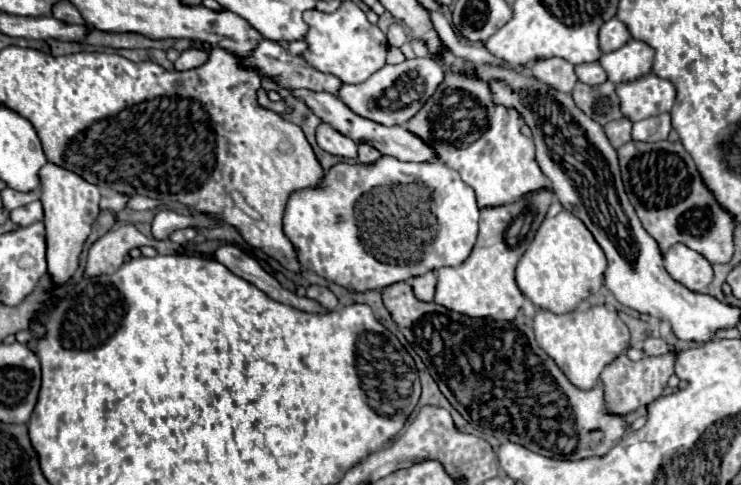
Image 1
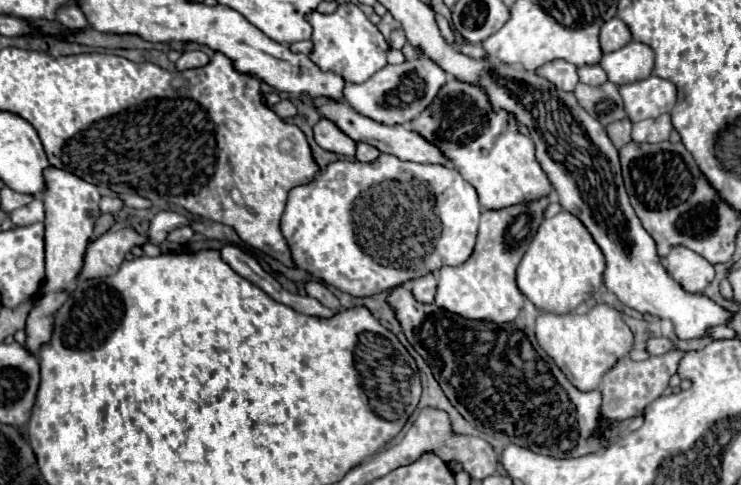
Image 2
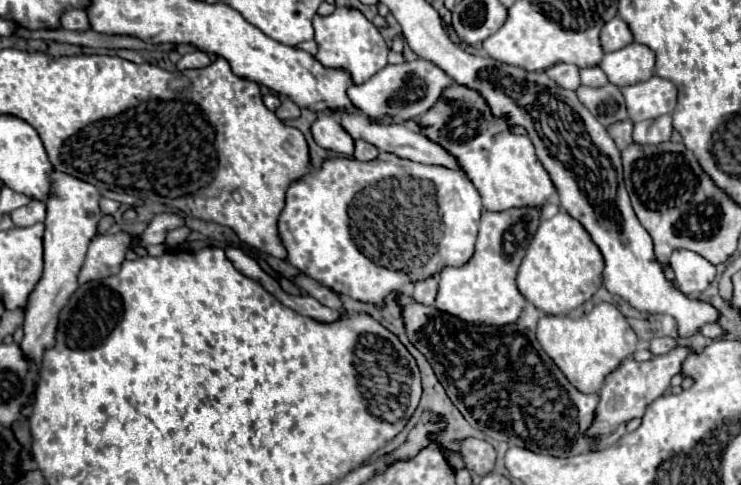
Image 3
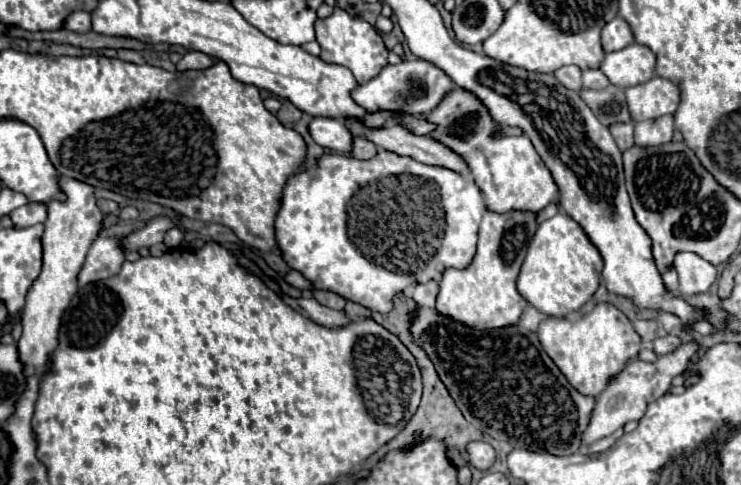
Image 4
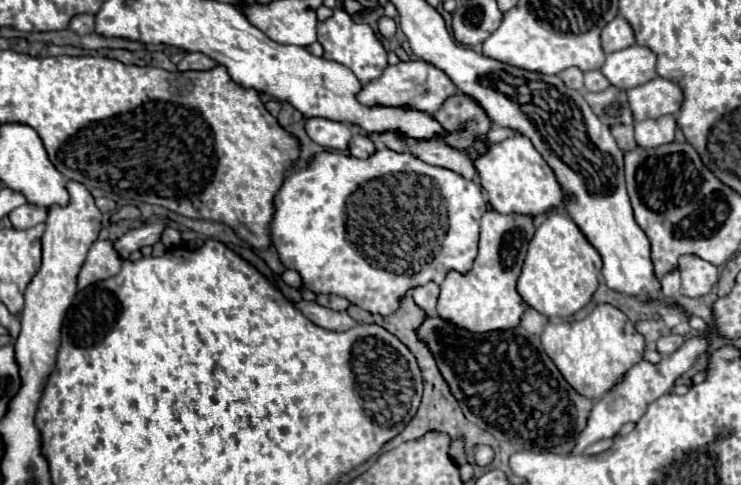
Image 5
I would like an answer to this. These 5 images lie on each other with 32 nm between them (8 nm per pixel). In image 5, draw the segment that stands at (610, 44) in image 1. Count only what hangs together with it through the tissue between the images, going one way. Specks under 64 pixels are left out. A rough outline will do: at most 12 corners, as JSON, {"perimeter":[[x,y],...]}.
{"perimeter":[[622,16],[602,30],[606,54],[628,48],[634,32]]}

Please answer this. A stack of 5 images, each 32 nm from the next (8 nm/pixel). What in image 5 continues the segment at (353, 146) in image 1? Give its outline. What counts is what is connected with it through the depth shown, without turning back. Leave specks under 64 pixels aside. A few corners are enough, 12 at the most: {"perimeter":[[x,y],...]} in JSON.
{"perimeter":[[310,118],[306,132],[316,144],[348,150],[352,128],[328,118]]}

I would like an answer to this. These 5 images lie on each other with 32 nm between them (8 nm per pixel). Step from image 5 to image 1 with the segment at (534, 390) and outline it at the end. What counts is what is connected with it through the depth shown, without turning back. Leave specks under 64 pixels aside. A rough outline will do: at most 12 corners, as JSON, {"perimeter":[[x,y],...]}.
{"perimeter":[[382,288],[398,330],[478,432],[560,460],[626,434],[516,320]]}

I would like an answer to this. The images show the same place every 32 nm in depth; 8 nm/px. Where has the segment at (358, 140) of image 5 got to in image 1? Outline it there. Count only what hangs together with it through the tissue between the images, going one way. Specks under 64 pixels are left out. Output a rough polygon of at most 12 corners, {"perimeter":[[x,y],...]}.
{"perimeter":[[368,144],[358,146],[362,164],[376,162],[382,154]]}

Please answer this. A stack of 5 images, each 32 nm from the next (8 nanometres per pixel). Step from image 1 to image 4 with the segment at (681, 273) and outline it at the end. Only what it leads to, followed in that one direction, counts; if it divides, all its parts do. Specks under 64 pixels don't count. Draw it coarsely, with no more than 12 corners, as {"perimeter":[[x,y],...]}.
{"perimeter":[[678,252],[682,296],[706,292],[716,268],[694,252]]}

